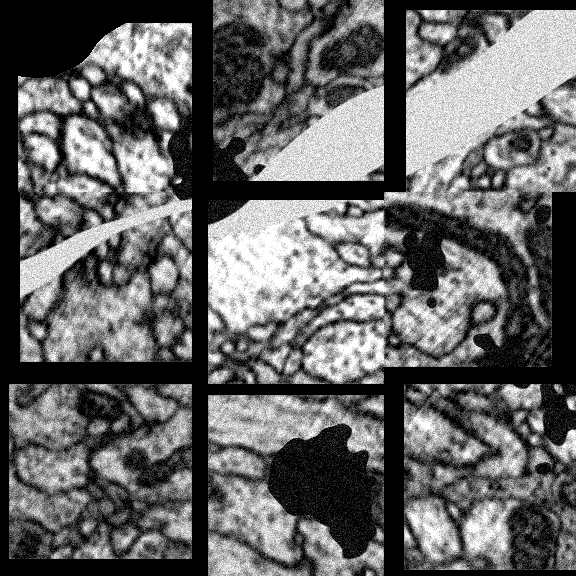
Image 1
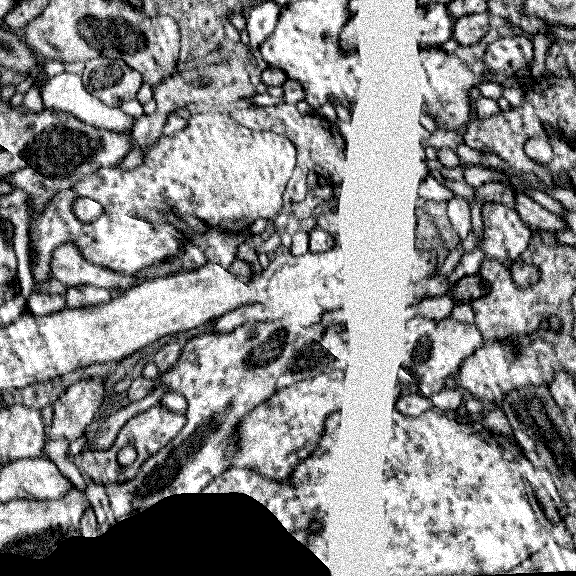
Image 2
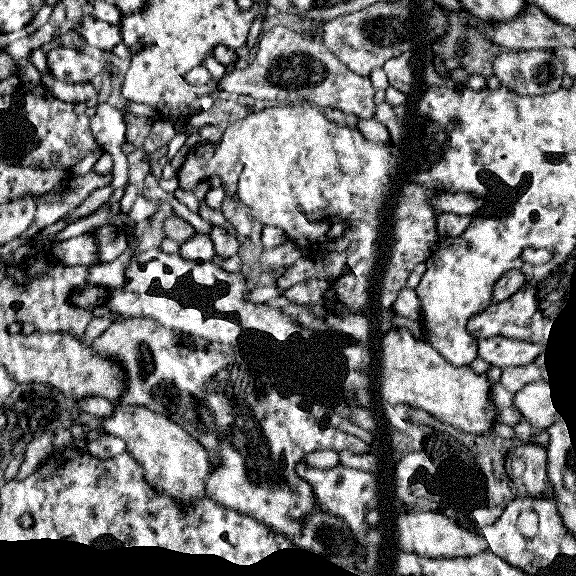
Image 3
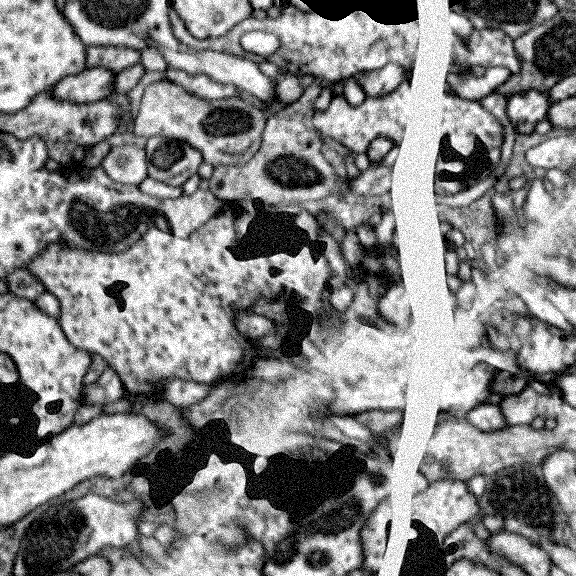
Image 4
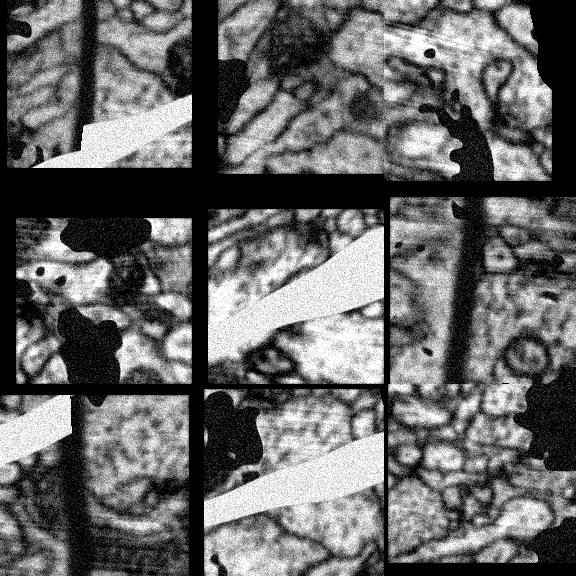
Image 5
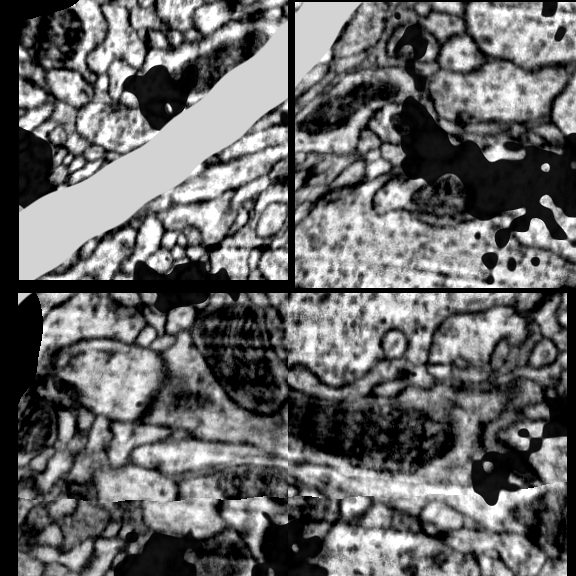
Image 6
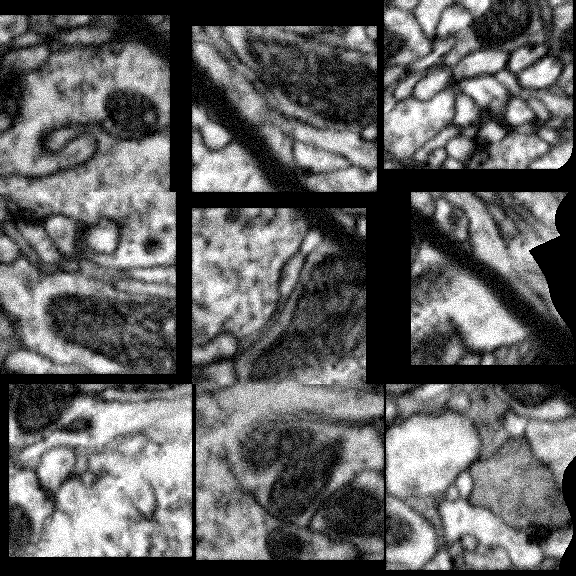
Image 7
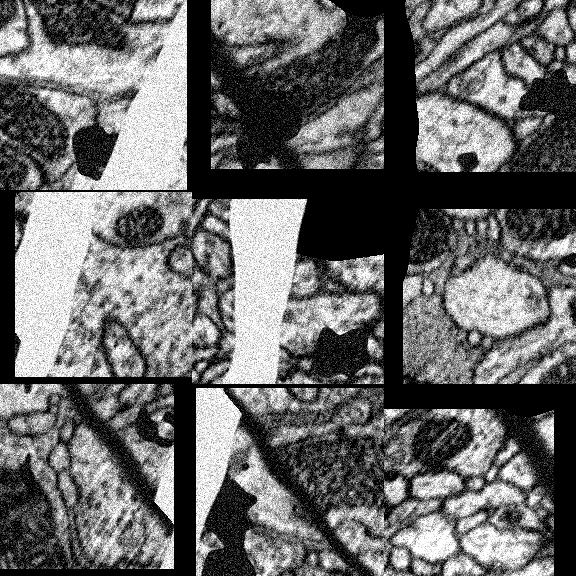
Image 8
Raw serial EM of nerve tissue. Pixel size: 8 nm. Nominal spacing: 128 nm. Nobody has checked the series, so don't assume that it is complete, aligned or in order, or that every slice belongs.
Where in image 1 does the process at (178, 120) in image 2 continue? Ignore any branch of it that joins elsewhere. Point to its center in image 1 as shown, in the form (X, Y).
(468, 55)

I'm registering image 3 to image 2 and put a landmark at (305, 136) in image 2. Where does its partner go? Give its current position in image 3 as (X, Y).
(224, 152)

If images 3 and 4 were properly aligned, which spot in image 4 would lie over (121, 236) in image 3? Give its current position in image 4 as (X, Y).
(500, 339)

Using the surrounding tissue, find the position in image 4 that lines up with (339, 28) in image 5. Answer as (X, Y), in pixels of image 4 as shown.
(481, 480)

